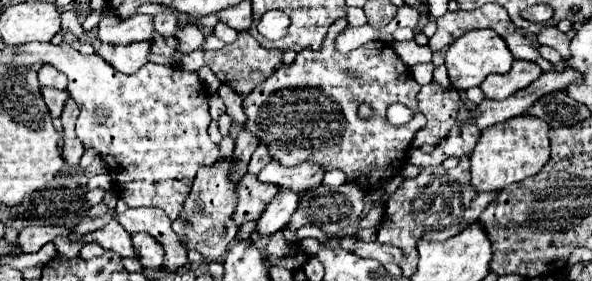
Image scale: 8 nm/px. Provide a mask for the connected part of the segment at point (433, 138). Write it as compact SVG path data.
M428 83L418 93L418 109L426 115L428 123L414 135L412 145L422 147L424 143L436 145L454 125L456 107L460 95L458 91L442 89L438 83Z

